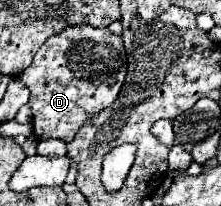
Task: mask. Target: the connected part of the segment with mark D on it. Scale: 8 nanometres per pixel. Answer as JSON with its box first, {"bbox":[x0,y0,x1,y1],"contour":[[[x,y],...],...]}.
{"bbox":[19,24,125,142],"contour":[[[79,24],[47,38],[35,54],[33,64],[19,76],[31,90],[33,134],[39,140],[61,138],[71,142],[83,122],[115,102],[125,80],[125,62],[123,38],[111,34],[107,28]]]}

